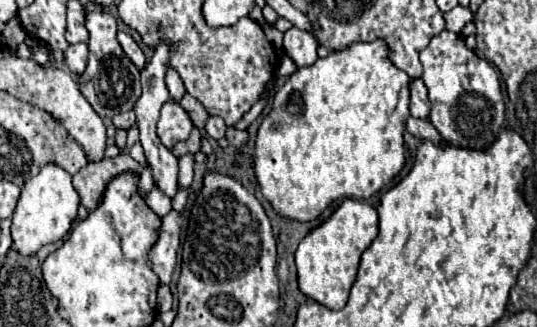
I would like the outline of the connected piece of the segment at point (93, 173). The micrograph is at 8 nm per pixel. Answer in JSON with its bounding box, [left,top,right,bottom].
[73,152,143,210]

